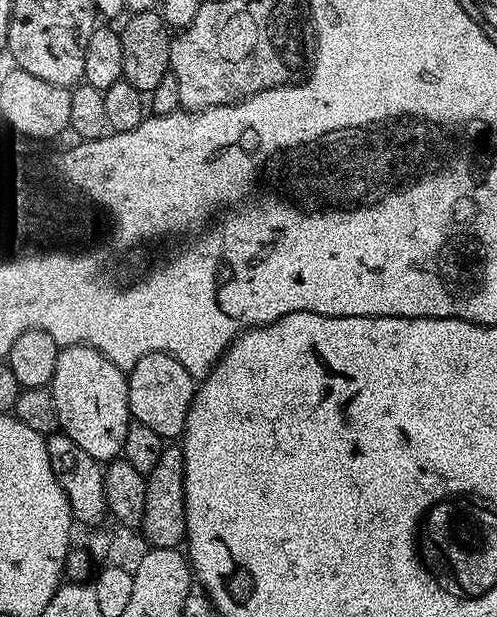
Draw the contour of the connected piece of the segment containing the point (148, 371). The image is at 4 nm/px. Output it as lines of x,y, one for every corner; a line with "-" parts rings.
152,352
133,368
128,369
129,415
134,421
155,430
163,438
180,437
185,431
187,414
193,401
195,381
191,373
180,362
166,352

